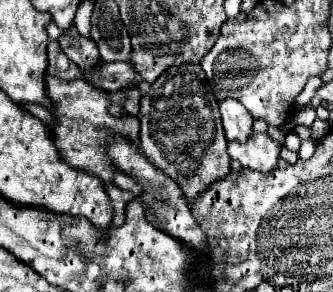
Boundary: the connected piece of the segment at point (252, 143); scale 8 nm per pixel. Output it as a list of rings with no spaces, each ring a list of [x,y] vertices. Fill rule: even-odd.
[[[252,132],[246,142],[228,142],[228,154],[244,168],[252,168],[266,174],[274,170],[280,158],[280,144],[274,142],[268,134]]]

